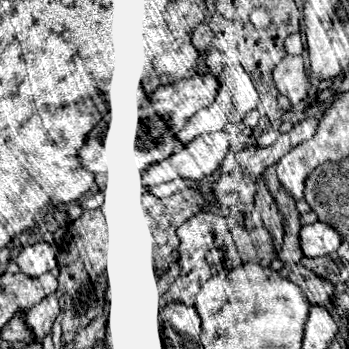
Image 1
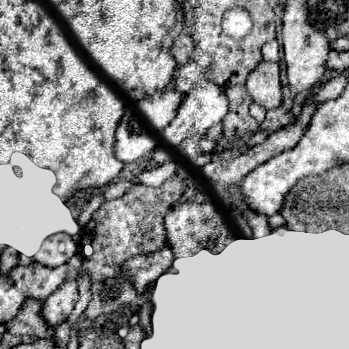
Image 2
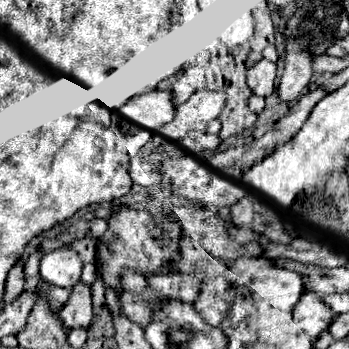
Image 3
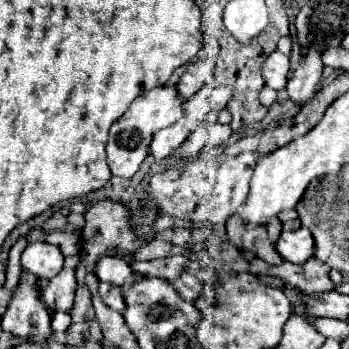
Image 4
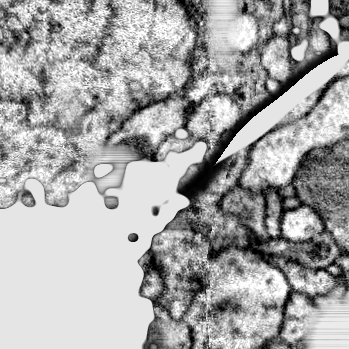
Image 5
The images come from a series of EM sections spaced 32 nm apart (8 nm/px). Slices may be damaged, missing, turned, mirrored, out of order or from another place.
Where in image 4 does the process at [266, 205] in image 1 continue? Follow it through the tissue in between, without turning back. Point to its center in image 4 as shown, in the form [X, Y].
[253, 237]

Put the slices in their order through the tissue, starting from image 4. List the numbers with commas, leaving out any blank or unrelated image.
4, 3, 5, 2, 1

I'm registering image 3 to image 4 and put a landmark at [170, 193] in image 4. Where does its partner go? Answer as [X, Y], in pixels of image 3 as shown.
[172, 177]

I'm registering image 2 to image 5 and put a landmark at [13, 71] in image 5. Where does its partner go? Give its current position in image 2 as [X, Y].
[36, 48]

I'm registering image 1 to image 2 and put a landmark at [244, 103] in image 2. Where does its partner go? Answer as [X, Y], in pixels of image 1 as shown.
[272, 92]

